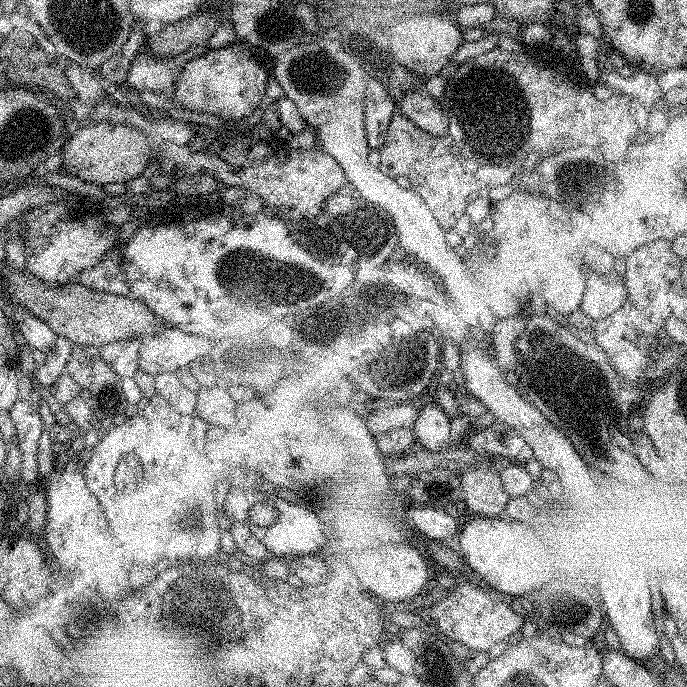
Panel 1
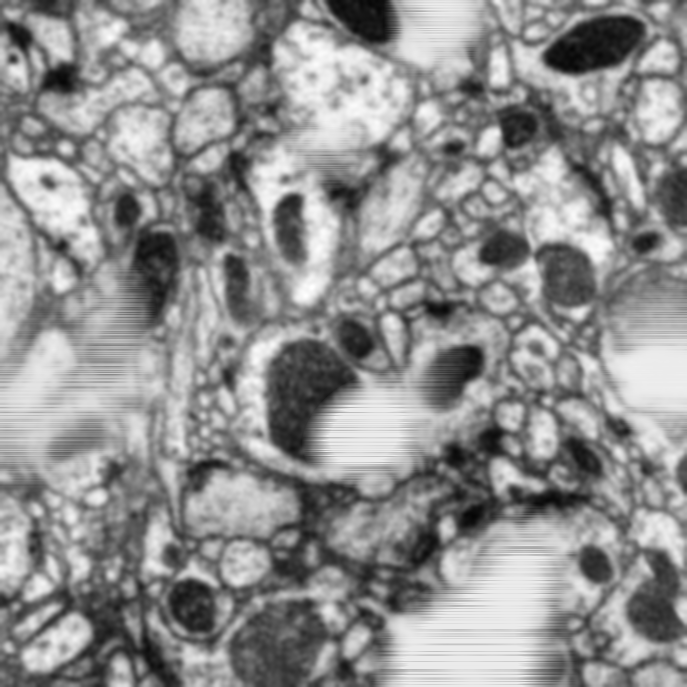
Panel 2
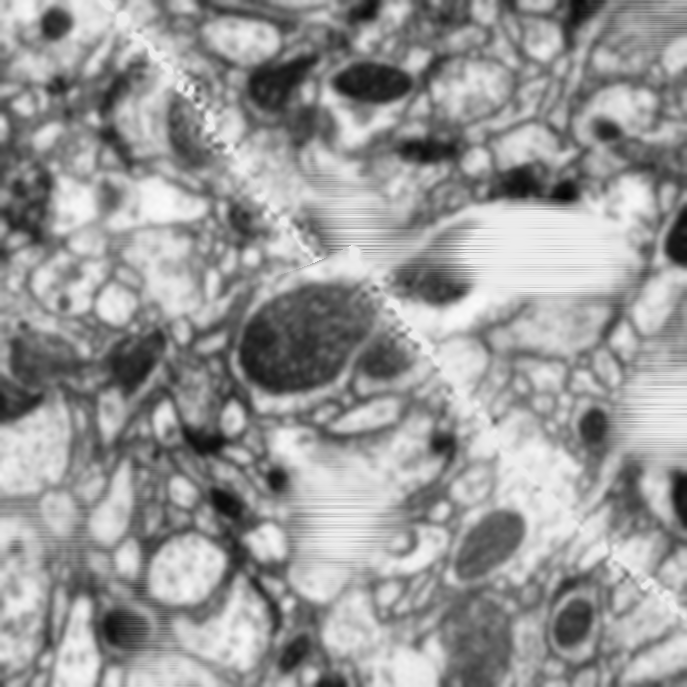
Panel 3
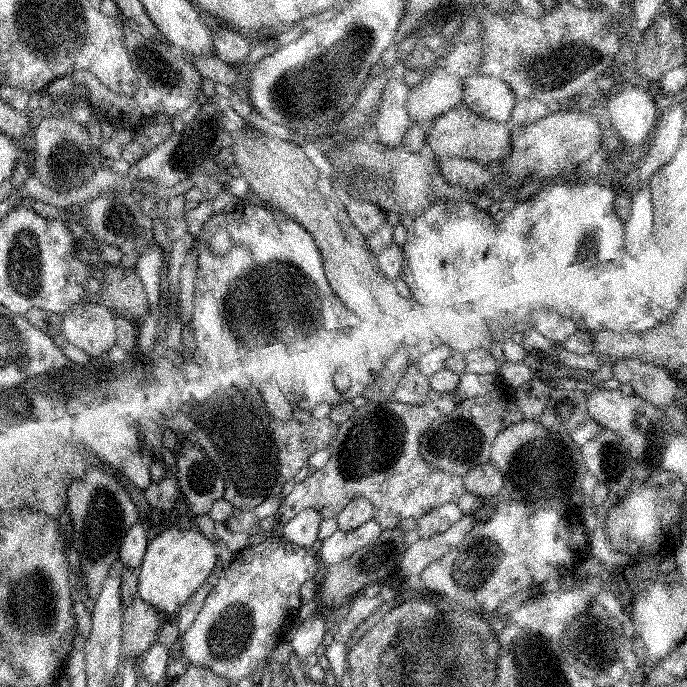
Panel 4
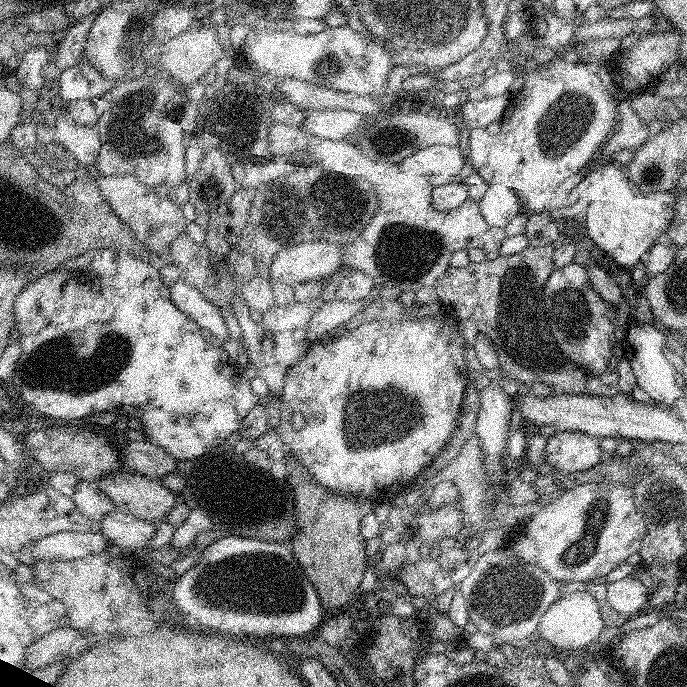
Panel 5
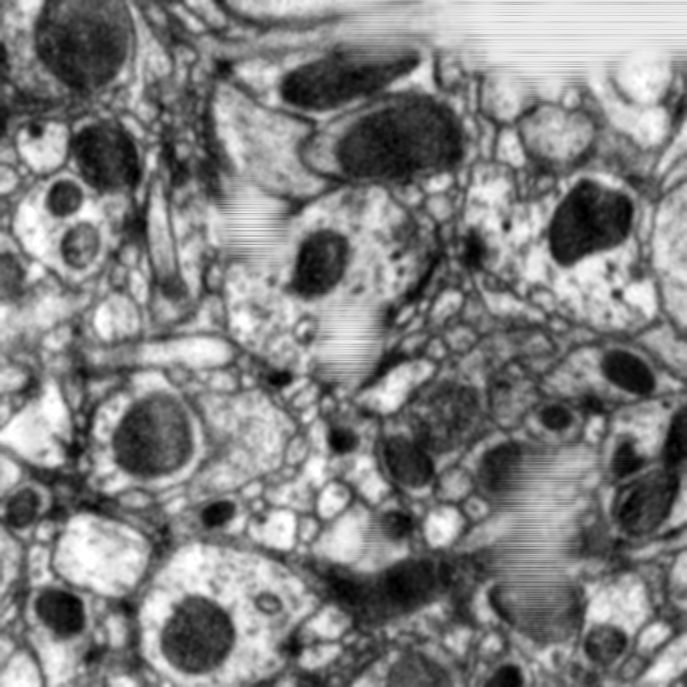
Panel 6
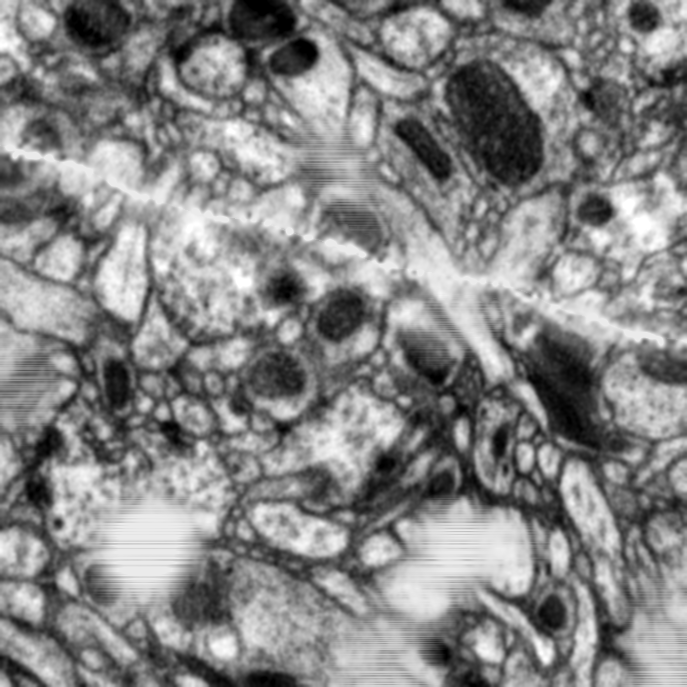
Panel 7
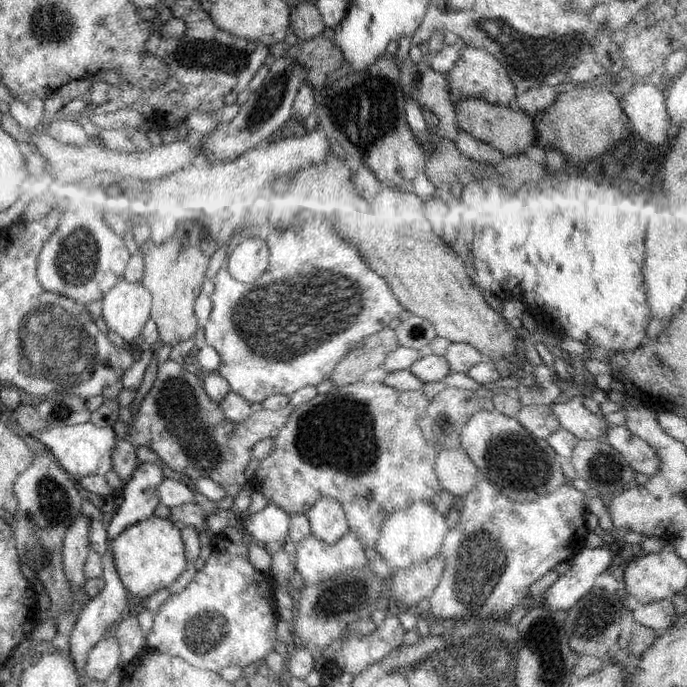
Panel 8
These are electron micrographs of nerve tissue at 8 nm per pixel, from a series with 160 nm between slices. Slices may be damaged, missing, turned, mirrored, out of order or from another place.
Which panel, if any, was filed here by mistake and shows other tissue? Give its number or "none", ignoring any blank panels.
none

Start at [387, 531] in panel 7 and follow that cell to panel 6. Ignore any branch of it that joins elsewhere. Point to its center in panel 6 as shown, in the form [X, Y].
[334, 498]

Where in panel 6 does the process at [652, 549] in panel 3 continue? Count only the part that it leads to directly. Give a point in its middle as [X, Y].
[609, 621]

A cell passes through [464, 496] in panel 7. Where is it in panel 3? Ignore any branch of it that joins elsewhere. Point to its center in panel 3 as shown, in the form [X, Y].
[266, 544]

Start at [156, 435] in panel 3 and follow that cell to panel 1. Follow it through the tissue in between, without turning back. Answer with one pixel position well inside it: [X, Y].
[503, 440]

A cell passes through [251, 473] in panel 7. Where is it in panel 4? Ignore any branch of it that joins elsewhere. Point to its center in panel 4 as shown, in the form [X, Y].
[482, 480]

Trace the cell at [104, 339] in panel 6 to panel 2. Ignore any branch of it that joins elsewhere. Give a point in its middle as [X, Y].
[244, 563]

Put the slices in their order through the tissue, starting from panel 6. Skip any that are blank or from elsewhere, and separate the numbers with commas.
6, 5, 4, 8, 2, 3, 1, 7

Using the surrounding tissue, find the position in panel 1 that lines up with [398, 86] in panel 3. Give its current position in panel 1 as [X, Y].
[295, 76]

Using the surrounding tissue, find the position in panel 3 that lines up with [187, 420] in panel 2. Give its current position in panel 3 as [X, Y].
[236, 212]

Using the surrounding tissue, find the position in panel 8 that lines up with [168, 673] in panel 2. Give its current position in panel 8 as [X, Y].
[6, 251]

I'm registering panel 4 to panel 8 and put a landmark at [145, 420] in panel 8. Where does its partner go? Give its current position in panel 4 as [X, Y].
[193, 430]

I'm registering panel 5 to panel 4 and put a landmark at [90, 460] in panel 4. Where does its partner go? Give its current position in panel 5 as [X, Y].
[686, 349]

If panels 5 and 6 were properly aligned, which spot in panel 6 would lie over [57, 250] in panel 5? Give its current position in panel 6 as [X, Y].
[676, 329]

